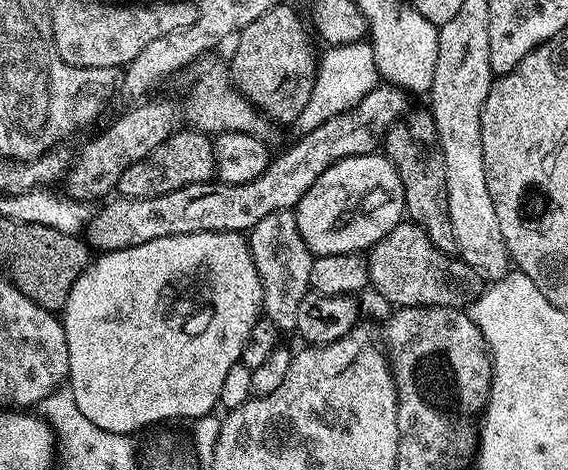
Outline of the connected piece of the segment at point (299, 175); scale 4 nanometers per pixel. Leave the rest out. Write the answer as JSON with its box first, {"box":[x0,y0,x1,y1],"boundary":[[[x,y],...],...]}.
{"box":[86,83,407,253],"boundary":[[[387,83],[379,84],[356,106],[334,115],[314,131],[293,140],[293,145],[285,153],[277,157],[275,154],[269,160],[266,171],[262,171],[258,179],[250,179],[250,183],[227,185],[224,181],[213,179],[178,187],[166,195],[154,195],[150,199],[113,196],[99,206],[101,209],[93,212],[88,221],[86,240],[93,250],[109,253],[126,247],[138,247],[142,243],[150,243],[150,239],[162,239],[166,235],[190,235],[202,231],[243,234],[250,231],[258,219],[266,219],[266,215],[274,215],[274,211],[295,210],[315,179],[336,161],[375,152],[384,134],[397,118],[407,112],[407,99],[405,90]]]}

